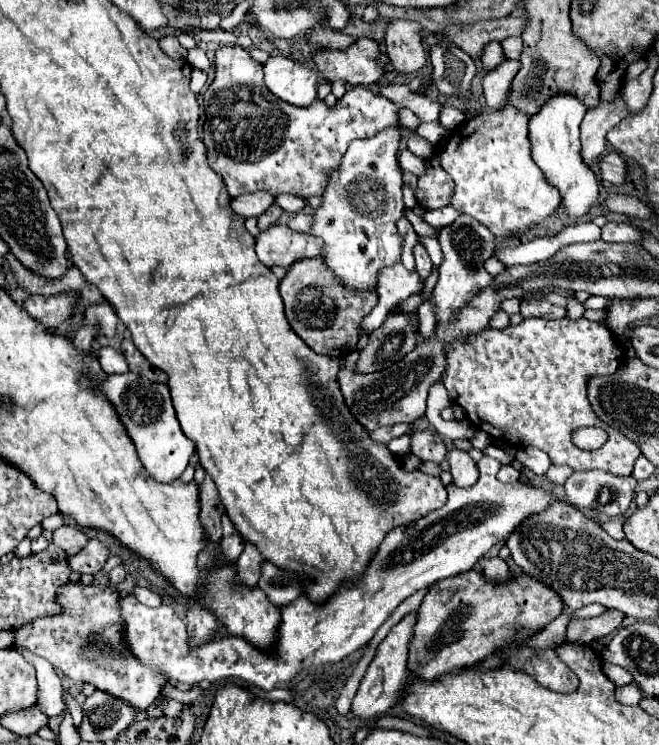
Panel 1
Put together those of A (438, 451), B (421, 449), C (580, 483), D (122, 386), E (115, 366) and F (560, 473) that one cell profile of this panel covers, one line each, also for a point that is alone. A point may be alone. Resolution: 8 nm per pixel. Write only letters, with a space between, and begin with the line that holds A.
A B
C
D
E
F

